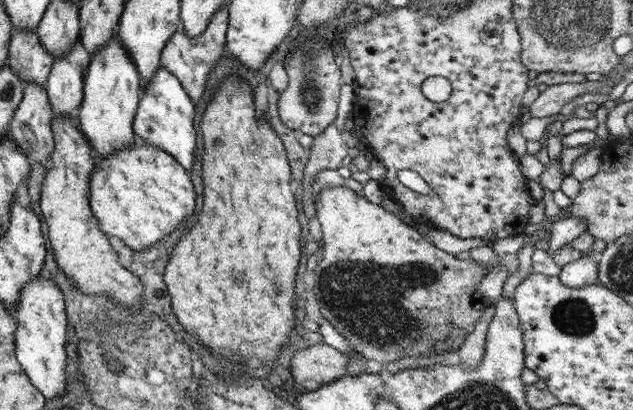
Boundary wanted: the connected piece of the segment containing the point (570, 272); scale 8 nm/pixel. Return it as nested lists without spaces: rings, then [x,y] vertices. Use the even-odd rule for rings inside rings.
[[[593,251],[581,253],[581,259],[565,265],[557,275],[559,281],[569,289],[581,289],[587,285],[597,285],[597,255]]]

